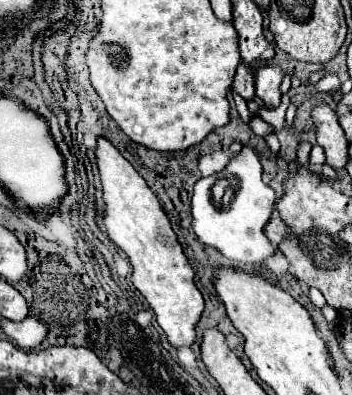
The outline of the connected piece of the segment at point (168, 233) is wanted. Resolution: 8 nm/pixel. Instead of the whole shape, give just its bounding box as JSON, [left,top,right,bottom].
[96,137,204,347]

